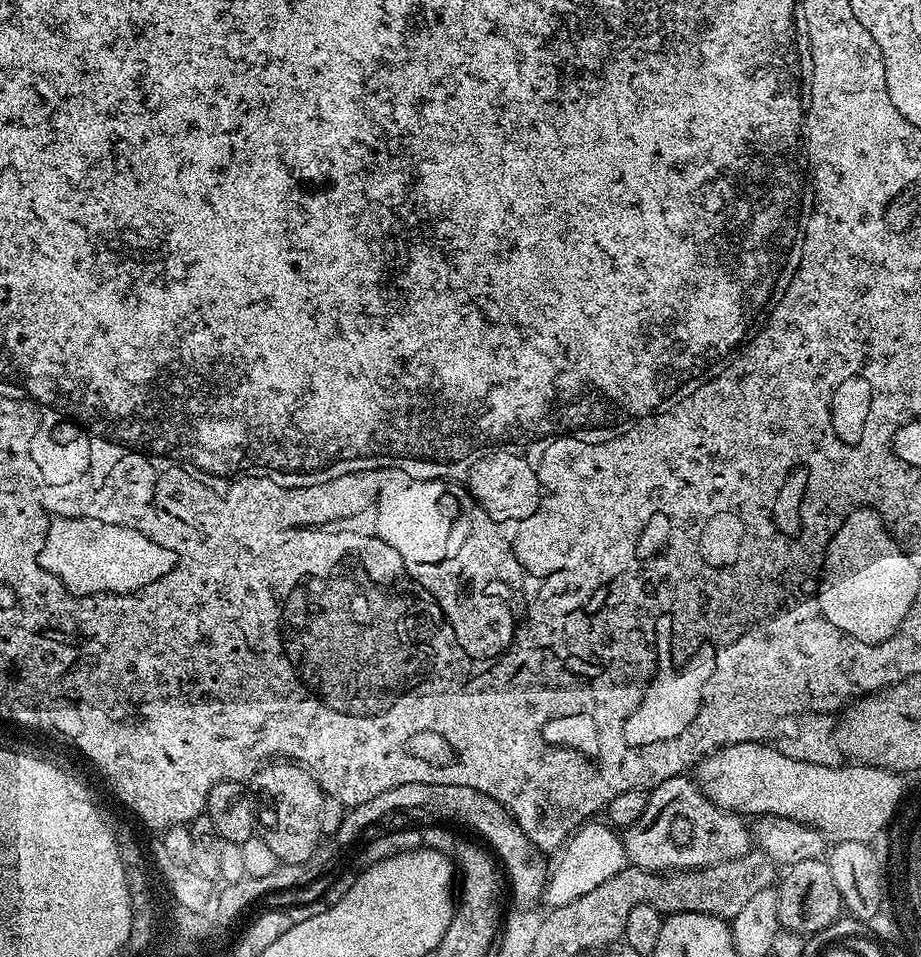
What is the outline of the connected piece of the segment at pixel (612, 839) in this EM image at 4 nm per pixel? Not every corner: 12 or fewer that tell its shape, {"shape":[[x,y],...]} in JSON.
{"shape":[[581,825],[551,869],[542,900],[553,909],[629,867],[609,825]]}

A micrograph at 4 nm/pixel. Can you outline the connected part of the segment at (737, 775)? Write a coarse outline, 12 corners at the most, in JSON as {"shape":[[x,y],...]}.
{"shape":[[764,742],[694,769],[703,796],[785,816],[836,842],[875,841],[905,777],[831,768]]}

